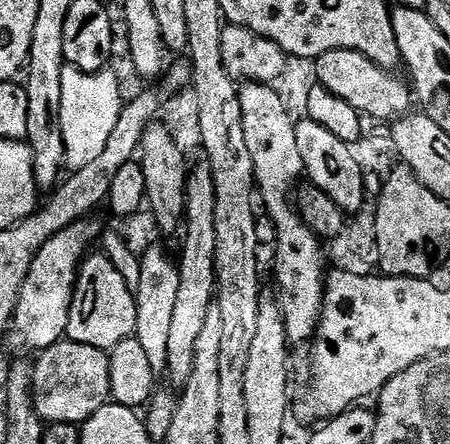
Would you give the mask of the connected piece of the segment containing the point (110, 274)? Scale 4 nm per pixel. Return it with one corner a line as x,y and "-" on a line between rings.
102,252
87,253
74,280
74,295
70,301
66,338
80,346
91,346
99,352
109,352
116,344
135,333
135,291
126,283
124,275
116,270
112,260

